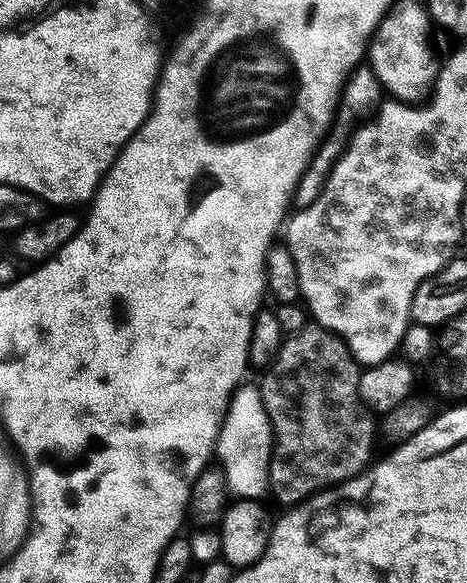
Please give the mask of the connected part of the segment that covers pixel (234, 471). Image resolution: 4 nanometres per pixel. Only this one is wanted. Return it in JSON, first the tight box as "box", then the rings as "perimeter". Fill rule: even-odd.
{"box":[215,381,273,499],"perimeter":[[[250,381],[235,388],[227,406],[223,423],[219,426],[219,439],[215,443],[217,463],[225,473],[227,490],[240,499],[264,498],[269,491],[273,432],[269,413],[265,413],[262,390]],[[219,459],[219,460],[218,460]]]}

